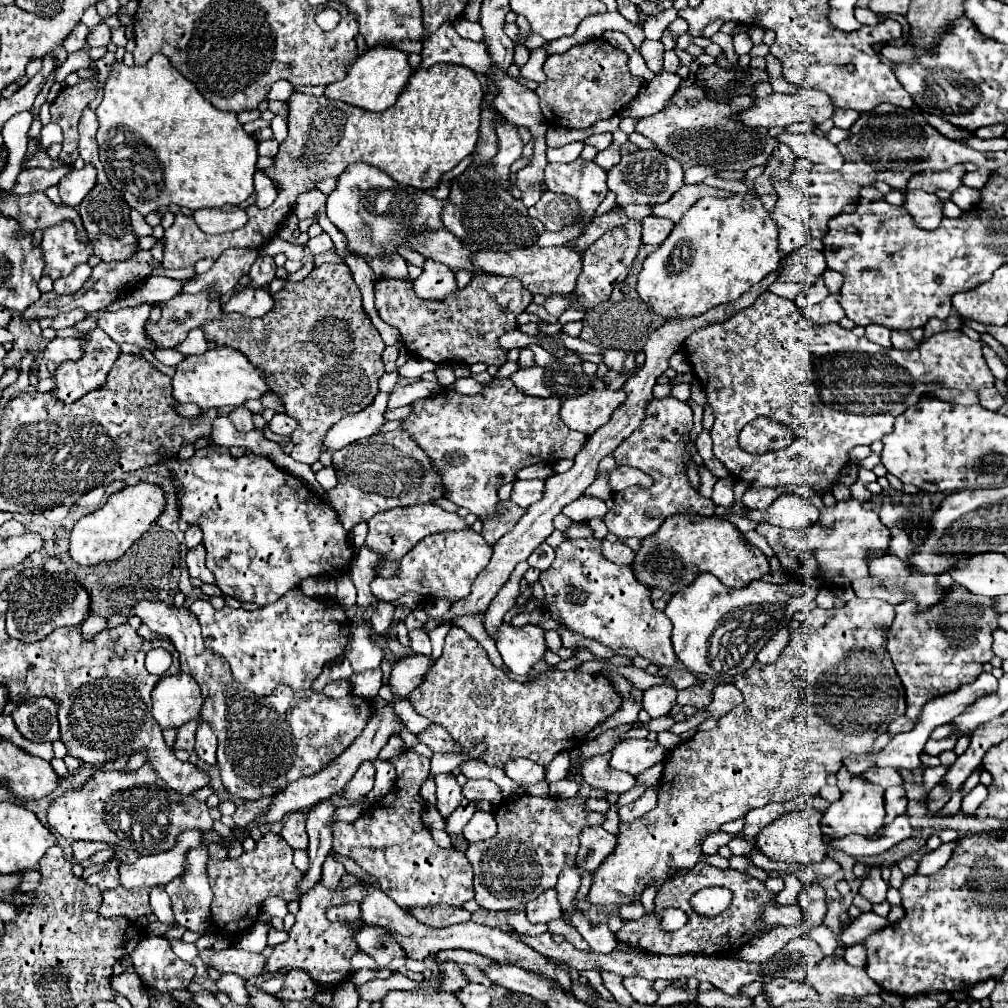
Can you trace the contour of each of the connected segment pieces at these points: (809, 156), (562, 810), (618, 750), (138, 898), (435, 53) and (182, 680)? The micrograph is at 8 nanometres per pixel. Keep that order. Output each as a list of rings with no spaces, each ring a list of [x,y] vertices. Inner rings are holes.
[[[782,132],[778,136],[778,140],[786,142],[798,158],[806,158],[808,162],[826,164],[832,170],[838,170],[844,164],[842,154],[838,152],[838,148],[826,136],[818,136],[814,132],[808,132],[808,134]]]
[[[582,782],[576,798],[560,800],[524,794],[518,802],[506,800],[498,804],[494,808],[498,822],[496,840],[502,842],[472,844],[466,852],[474,866],[474,900],[486,910],[518,910],[532,898],[538,898],[544,890],[554,888],[560,870],[574,866],[580,830],[602,824],[604,820],[602,814],[586,808],[588,798],[606,798],[606,792]]]
[[[622,740],[612,750],[610,766],[632,776],[652,768],[656,762],[662,762],[666,756],[666,748],[658,742],[650,740]]]
[[[124,886],[102,890],[102,904],[98,908],[98,914],[104,918],[112,916],[124,916],[132,922],[136,922],[140,916],[152,914],[150,902],[148,902],[148,890],[126,890]]]
[[[444,22],[436,34],[424,40],[424,50],[420,56],[422,56],[420,68],[430,68],[432,64],[438,62],[448,62],[466,66],[482,74],[492,74],[490,70],[492,64],[486,46],[458,36],[450,22]]]
[[[190,674],[166,676],[152,692],[152,716],[162,730],[180,728],[200,716],[202,694]]]

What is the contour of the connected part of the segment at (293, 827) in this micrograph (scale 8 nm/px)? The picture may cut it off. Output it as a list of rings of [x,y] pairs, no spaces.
[[[294,812],[288,814],[282,826],[282,838],[288,842],[290,848],[294,850],[306,850],[308,848],[308,834],[304,828],[306,814],[304,812]]]

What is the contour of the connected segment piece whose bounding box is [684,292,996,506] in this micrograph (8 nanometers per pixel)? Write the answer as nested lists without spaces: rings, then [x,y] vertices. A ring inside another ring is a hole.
[[[764,292],[756,298],[756,302],[742,310],[740,314],[732,316],[730,320],[726,322],[720,322],[720,324],[712,324],[708,328],[702,328],[698,332],[694,332],[686,342],[686,352],[690,356],[690,362],[692,362],[692,368],[694,368],[694,374],[698,376],[704,392],[706,392],[706,398],[710,400],[710,406],[714,408],[714,426],[712,426],[712,442],[714,442],[714,456],[728,468],[728,472],[736,478],[736,480],[744,480],[744,482],[750,482],[754,488],[764,488],[764,486],[786,486],[786,484],[809,484],[812,487],[819,486],[822,500],[824,500],[825,506],[834,506],[836,499],[832,492],[826,491],[825,487],[836,480],[840,468],[844,468],[848,464],[848,452],[854,448],[854,446],[860,446],[860,444],[872,444],[876,440],[882,440],[882,436],[890,434],[892,432],[892,424],[894,424],[894,418],[896,416],[872,416],[872,414],[892,414],[890,410],[896,410],[894,414],[902,414],[908,406],[916,404],[920,400],[920,396],[924,396],[922,392],[936,392],[938,388],[956,388],[956,390],[980,390],[980,388],[988,388],[988,386],[994,386],[996,378],[992,376],[988,364],[986,364],[986,358],[982,354],[982,342],[978,340],[970,340],[964,332],[960,330],[952,330],[952,332],[940,332],[940,334],[934,334],[930,336],[926,342],[920,342],[916,346],[916,350],[912,352],[902,352],[902,350],[896,350],[896,348],[882,348],[880,344],[874,344],[870,342],[868,338],[858,338],[852,334],[852,330],[844,330],[840,324],[826,324],[826,326],[816,326],[812,324],[808,318],[804,318],[804,314],[800,312],[800,308],[796,306],[796,302],[788,300],[788,298],[782,298],[782,296],[776,296],[772,292]],[[878,400],[882,400],[884,404],[878,408]],[[758,416],[768,416],[784,426],[788,426],[794,434],[794,442],[784,448],[784,450],[776,450],[776,452],[768,452],[768,454],[756,455],[748,454],[740,448],[738,443],[738,436],[740,430],[746,426],[746,422],[752,422],[754,418]]]

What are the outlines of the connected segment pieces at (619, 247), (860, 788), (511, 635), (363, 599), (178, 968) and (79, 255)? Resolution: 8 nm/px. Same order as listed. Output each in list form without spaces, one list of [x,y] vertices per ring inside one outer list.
[[[630,220],[614,230],[608,230],[600,240],[596,240],[584,254],[582,254],[582,274],[578,276],[576,282],[576,294],[578,294],[578,302],[572,304],[572,308],[586,308],[592,310],[596,304],[608,300],[610,292],[614,290],[614,286],[618,282],[622,282],[632,266],[632,260],[636,258],[641,241],[642,226],[637,220]]]
[[[840,774],[838,788],[840,788],[842,796],[838,802],[834,802],[824,812],[821,825],[834,828],[832,832],[836,838],[842,838],[846,834],[862,834],[862,836],[872,838],[882,828],[882,822],[886,816],[886,812],[884,812],[884,790],[880,790],[880,786],[876,786],[876,784],[866,782],[864,778],[850,776],[850,774],[846,774],[846,776]]]
[[[502,624],[494,634],[496,648],[504,664],[514,674],[528,674],[532,666],[544,658],[546,640],[540,626]]]
[[[364,544],[364,546],[358,548],[354,562],[352,562],[350,578],[352,578],[352,582],[358,590],[358,602],[356,604],[364,606],[364,620],[370,620],[370,616],[374,612],[374,608],[372,608],[374,596],[370,592],[370,582],[378,576],[382,560],[384,560],[382,554],[378,554],[376,550],[372,550]]]
[[[146,936],[132,954],[132,964],[148,988],[156,988],[162,994],[174,990],[186,990],[194,978],[194,968],[180,962],[172,952],[172,946],[162,936]]]
[[[64,220],[58,226],[50,226],[42,234],[42,260],[44,274],[52,280],[68,276],[78,264],[88,262],[92,256],[90,242],[80,242],[76,224]]]

